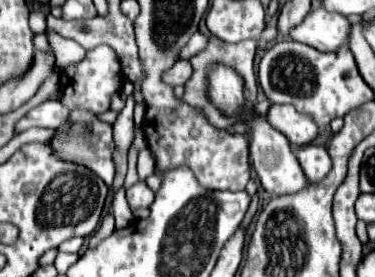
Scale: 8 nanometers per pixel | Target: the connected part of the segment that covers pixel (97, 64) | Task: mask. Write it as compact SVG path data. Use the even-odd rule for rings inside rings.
M97 46L95 50L89 50L85 60L71 64L61 72L61 94L71 94L67 98L61 98L61 102L71 110L71 118L65 126L59 128L57 138L51 142L55 148L57 156L69 162L77 162L93 170L107 186L113 184L115 178L115 162L113 162L113 152L115 152L115 142L113 142L113 130L111 124L99 122L95 118L97 112L109 110L109 100L111 94L121 90L123 84L123 72L117 54L109 46Z

